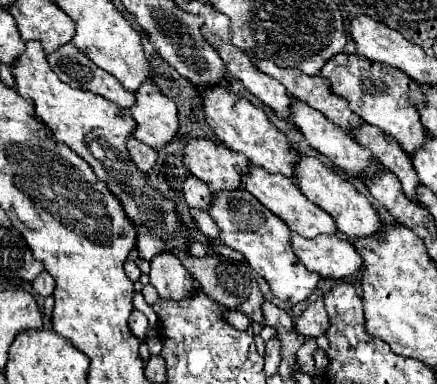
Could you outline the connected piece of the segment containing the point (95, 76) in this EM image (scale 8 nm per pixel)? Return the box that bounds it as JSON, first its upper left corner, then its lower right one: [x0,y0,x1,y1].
[48,44,134,108]

